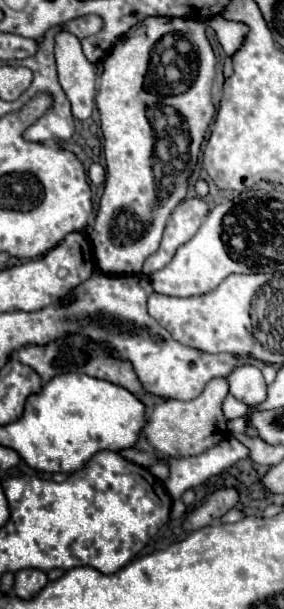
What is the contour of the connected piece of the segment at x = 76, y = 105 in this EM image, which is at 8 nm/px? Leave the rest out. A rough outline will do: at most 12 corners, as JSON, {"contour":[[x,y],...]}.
{"contour":[[57,34],[59,82],[73,116],[87,120],[95,106],[95,66],[81,42]]}

